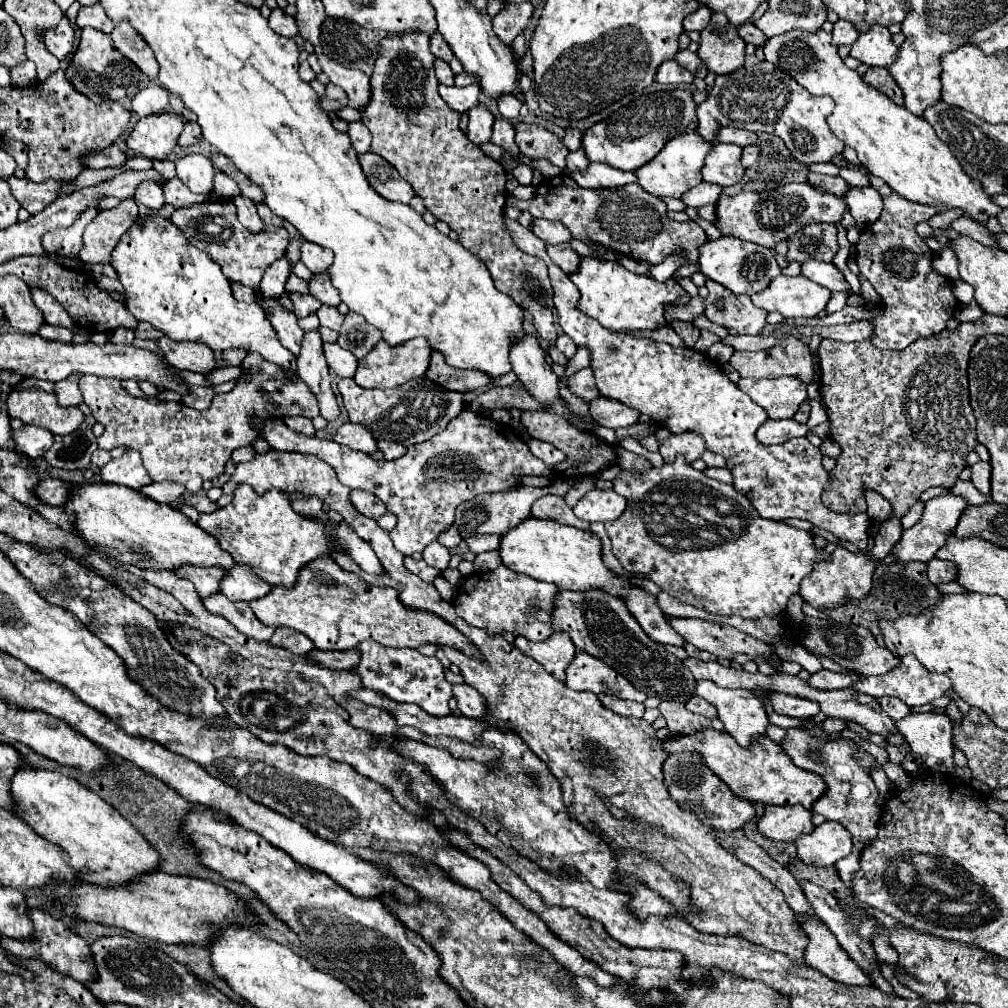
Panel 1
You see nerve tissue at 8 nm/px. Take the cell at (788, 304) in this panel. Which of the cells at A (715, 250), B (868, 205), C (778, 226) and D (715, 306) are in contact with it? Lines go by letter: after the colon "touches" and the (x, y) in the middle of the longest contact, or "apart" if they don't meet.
A: touches (766, 286)
B: apart
C: apart
D: touches (757, 306)

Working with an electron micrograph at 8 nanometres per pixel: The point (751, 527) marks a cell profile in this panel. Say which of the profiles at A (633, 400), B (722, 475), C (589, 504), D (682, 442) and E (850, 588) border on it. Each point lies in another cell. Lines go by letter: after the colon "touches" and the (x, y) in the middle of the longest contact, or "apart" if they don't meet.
A: touches (754, 506)
B: touches (716, 479)
C: touches (625, 505)
D: touches (681, 458)
E: touches (812, 570)

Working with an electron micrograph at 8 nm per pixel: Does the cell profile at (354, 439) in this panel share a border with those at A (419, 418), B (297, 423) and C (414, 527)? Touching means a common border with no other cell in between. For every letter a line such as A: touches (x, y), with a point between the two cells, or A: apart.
A: touches (364, 427)
B: apart
C: touches (351, 448)

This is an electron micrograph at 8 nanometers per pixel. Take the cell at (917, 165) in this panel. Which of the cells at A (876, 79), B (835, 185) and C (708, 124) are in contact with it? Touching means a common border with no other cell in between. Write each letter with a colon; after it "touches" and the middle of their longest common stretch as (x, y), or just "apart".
A: touches (881, 92)
B: apart
C: touches (811, 94)

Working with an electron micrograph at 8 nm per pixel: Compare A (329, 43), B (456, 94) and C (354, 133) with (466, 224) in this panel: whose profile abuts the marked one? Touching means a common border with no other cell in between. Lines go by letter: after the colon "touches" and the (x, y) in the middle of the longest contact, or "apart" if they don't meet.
A: touches (378, 52)
B: touches (444, 100)
C: touches (369, 132)

